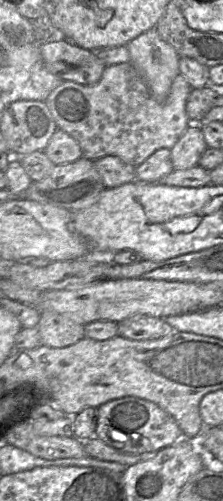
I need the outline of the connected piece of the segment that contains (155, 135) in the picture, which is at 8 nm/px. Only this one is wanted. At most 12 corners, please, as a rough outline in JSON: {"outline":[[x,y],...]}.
{"outline":[[131,62],[44,102],[84,158],[137,167],[191,124],[186,78],[166,100]]}

